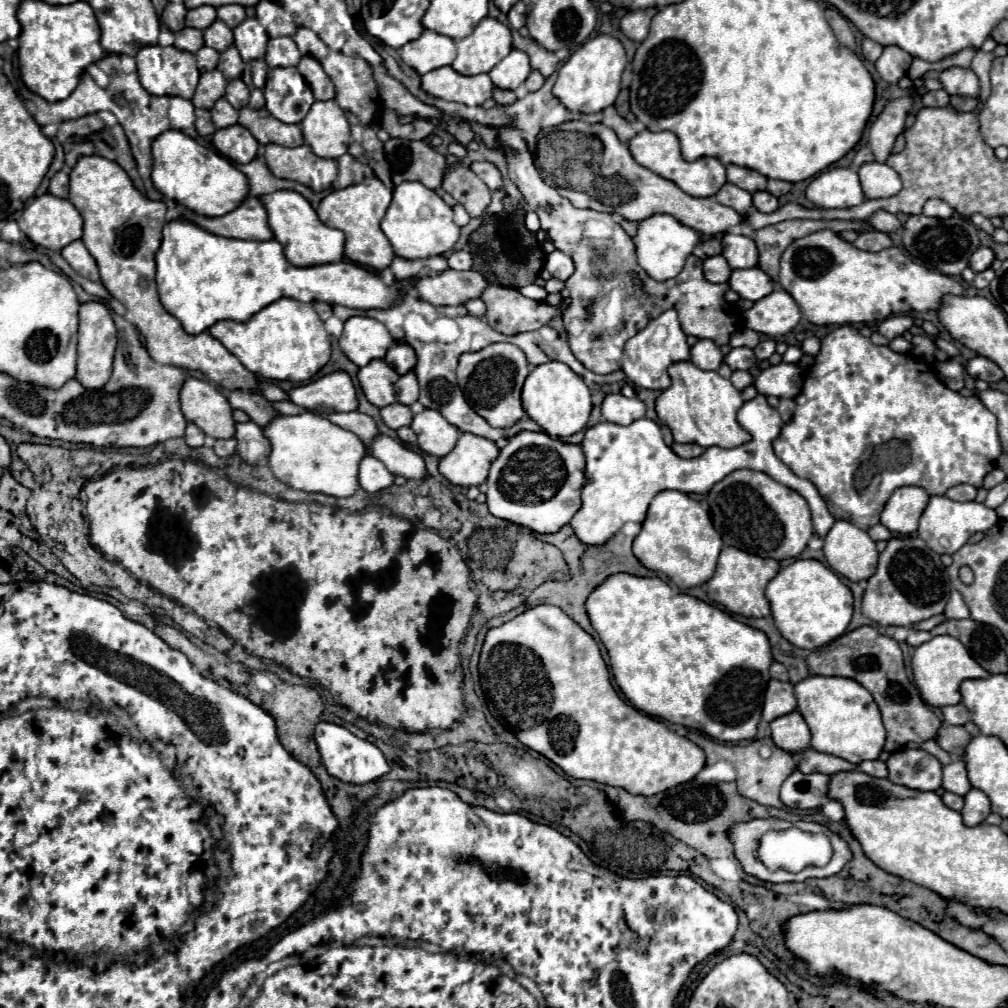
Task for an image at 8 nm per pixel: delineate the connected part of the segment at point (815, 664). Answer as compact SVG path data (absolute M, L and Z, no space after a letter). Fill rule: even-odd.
M862 626L844 636L836 638L830 646L822 646L814 650L806 658L808 672L814 676L844 676L852 678L862 684L878 704L882 712L882 722L886 728L886 746L884 750L894 752L906 746L908 742L922 744L924 740L932 740L936 730L940 728L938 716L930 710L928 704L920 698L916 686L908 680L902 662L902 650L894 638L882 636L872 626ZM826 650L826 652L820 652ZM830 650L844 650L844 652L830 652Z

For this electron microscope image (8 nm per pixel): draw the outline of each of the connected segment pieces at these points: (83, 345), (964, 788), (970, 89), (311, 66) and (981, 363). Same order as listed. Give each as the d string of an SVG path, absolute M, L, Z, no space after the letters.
M86 302L80 306L80 342L78 342L78 372L76 378L84 388L102 388L112 374L112 360L116 350L116 326L104 302Z
M962 760L952 762L952 764L946 764L942 770L944 770L944 778L942 778L942 788L944 790L948 790L952 794L958 794L958 796L968 794L968 790L972 786L968 782L966 768L964 768L964 762Z
M950 68L940 74L940 82L944 84L944 90L950 96L968 96L968 98L980 96L980 84L972 70Z
M302 56L296 68L304 76L304 80L310 84L316 100L334 100L336 98L336 88L316 58Z
M976 356L972 360L968 360L966 364L966 372L972 376L972 378L980 378L984 382L998 382L1004 378L1004 372L988 358L982 358L982 356Z

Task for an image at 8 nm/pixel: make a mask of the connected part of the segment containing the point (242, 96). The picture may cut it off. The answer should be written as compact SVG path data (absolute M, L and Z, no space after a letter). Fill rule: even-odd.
M240 78L230 80L224 98L226 98L236 110L240 110L240 108L244 108L244 106L248 104L248 86L246 86Z

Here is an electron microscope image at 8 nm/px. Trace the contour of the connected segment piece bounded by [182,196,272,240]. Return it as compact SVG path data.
M248 196L242 200L238 208L224 216L200 216L196 212L186 210L182 214L184 220L226 238L242 238L242 240L270 240L272 232L268 228L266 210L258 198Z

